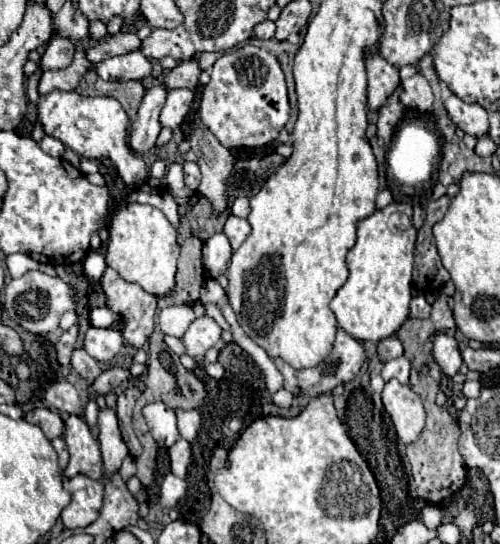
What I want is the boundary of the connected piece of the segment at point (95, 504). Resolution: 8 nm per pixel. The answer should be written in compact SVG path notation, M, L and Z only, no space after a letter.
M80 474L80 476L64 480L64 488L72 494L72 502L62 510L64 526L66 528L86 528L100 514L104 484Z

